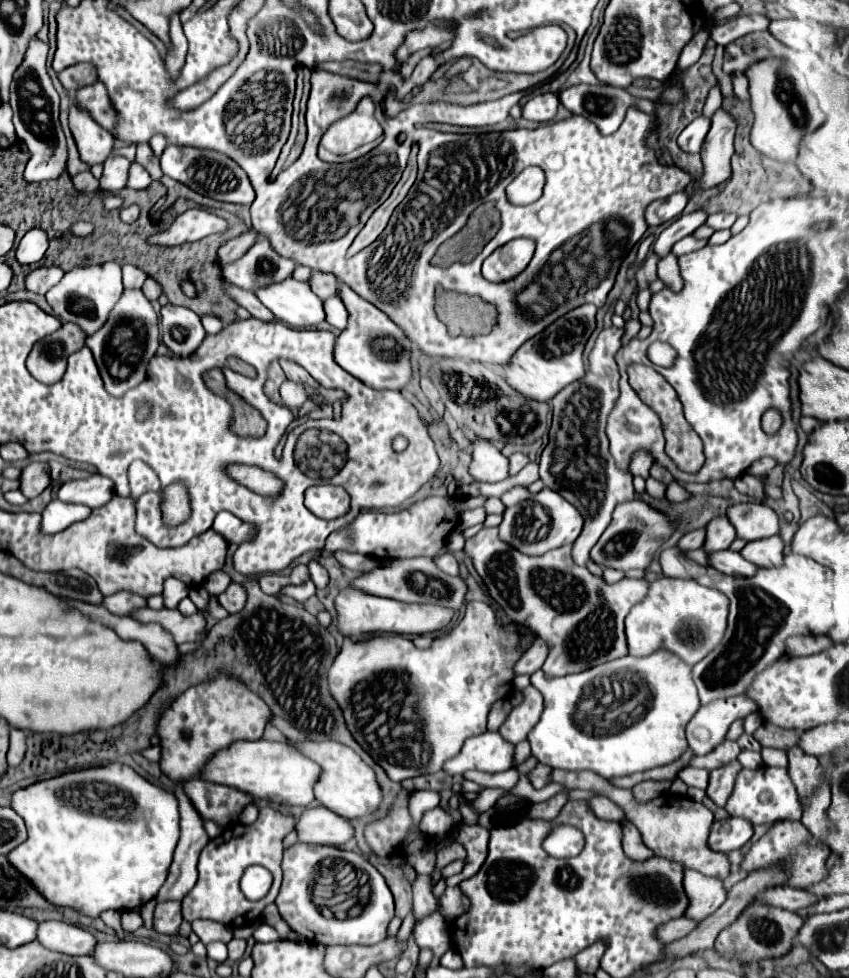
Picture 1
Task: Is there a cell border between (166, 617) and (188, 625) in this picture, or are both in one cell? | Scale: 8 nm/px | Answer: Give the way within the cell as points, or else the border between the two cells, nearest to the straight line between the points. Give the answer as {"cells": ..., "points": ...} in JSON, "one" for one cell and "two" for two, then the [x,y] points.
{"cells":"one","points":[[173,623]]}

